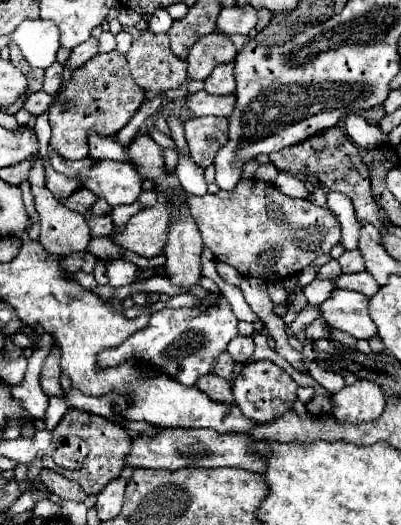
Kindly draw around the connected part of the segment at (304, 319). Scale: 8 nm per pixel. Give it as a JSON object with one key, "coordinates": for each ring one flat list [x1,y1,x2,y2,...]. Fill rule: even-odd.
{"coordinates":[[306,304,304,310,298,314,298,318,286,326,286,332,292,332,292,334,298,334,302,328,306,328,310,322,314,322,316,318,320,316,320,306,312,306,312,304]]}

